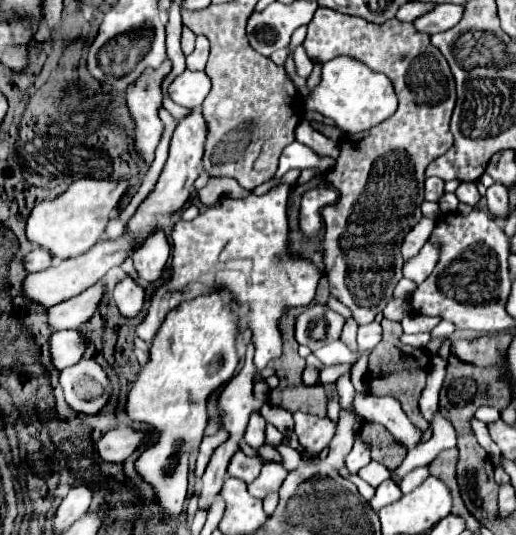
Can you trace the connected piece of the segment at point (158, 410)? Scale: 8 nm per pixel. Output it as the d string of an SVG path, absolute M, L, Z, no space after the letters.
M219 292L181 302L167 314L153 336L149 358L127 394L127 418L145 424L153 432L153 440L147 442L135 462L135 470L151 484L165 518L179 518L183 514L191 450L199 448L207 426L207 396L235 374L239 362L235 334L237 324L231 302L223 302Z

